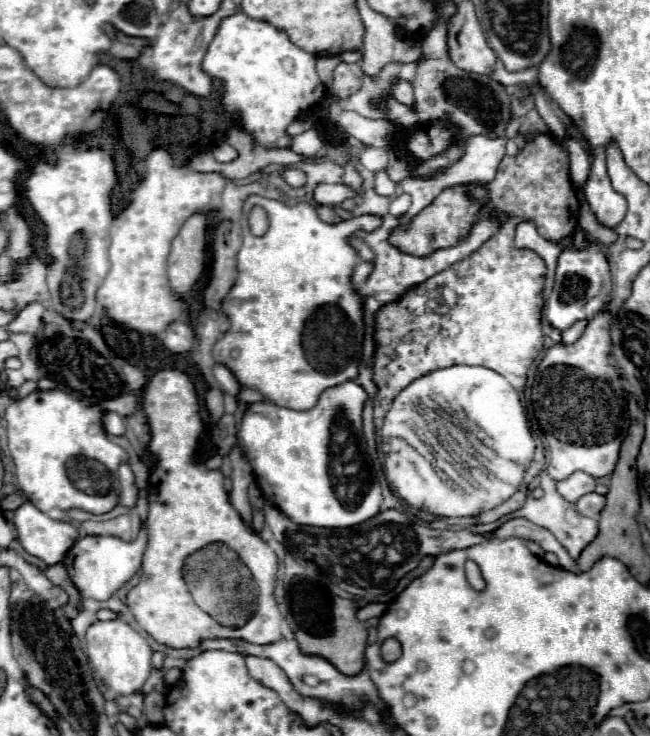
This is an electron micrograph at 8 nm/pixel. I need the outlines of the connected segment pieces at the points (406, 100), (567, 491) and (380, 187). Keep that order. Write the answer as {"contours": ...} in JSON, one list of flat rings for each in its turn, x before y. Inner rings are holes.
{"contours":[[[398,82,398,84,392,88,392,94,394,94,394,100,398,100,398,102,402,102,402,104,412,104,412,102,414,102,412,84,408,84,408,82]],[[572,474,570,478,558,482,558,492,568,500,568,502,578,502,584,494,594,492,596,488,596,480,590,478,588,474]],[[384,170,376,174,376,192,382,196,394,196,394,192,396,192,396,184,388,178,388,174]]]}

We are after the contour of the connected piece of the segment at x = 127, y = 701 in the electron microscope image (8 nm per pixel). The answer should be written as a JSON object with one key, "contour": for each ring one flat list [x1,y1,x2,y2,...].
{"contour":[[141,692,134,694,124,694,116,699,120,711,127,712,132,717,138,719,141,715,144,695]]}

